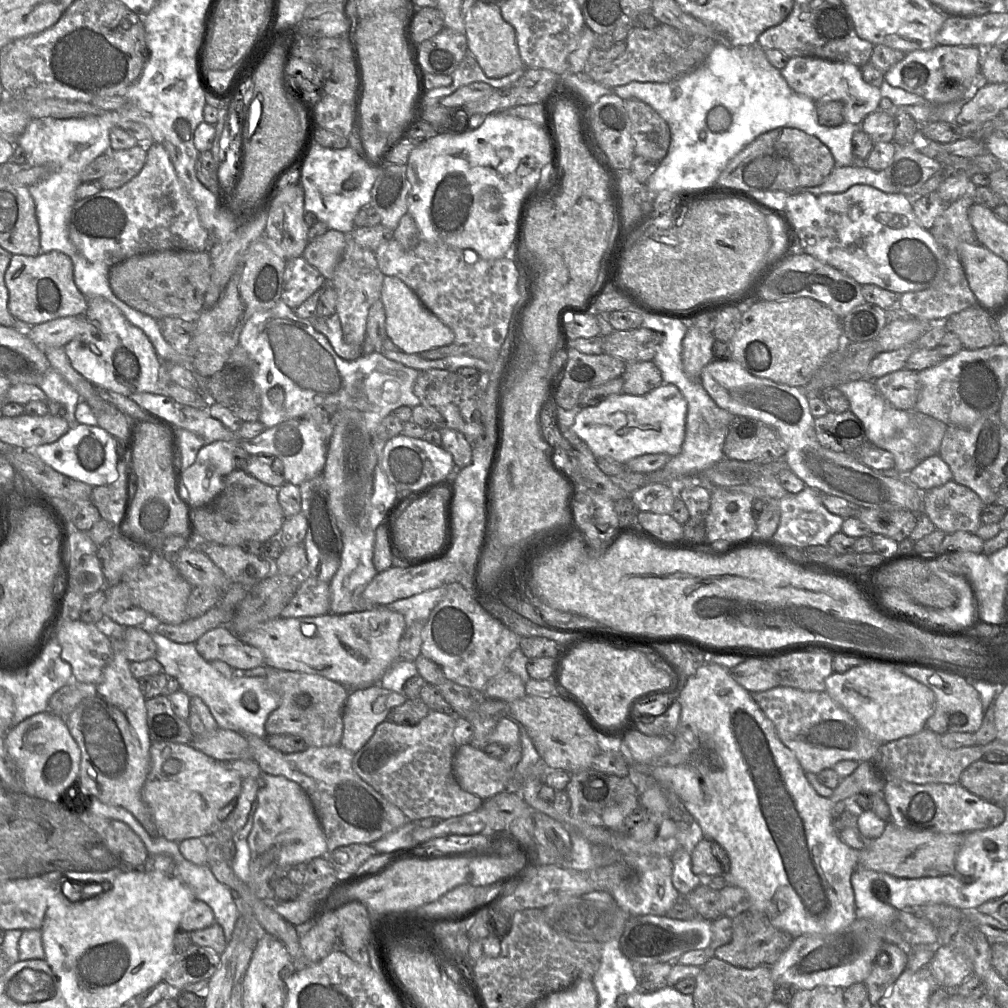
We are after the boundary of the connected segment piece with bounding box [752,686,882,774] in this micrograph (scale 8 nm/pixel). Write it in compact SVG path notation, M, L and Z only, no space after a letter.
M777 686L752 693L764 714L773 722L776 732L797 757L805 772L818 774L842 760L871 761L882 743L870 739L853 716L836 703L826 691L802 691Z

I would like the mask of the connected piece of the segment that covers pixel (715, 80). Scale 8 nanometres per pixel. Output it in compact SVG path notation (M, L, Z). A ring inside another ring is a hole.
M716 44L700 67L681 78L667 83L633 81L614 88L613 93L623 100L637 99L650 105L666 121L671 132L668 154L645 183L650 192L650 206L642 210L645 222L653 218L652 195L662 190L675 192L676 198L702 194L740 151L759 135L779 127L797 128L816 136L830 149L836 161L836 167L822 184L785 191L790 195L842 193L857 184L899 193L889 181L886 170L875 171L865 162L856 162L852 138L855 132L862 130L862 124L845 121L839 126L821 125L816 102L792 90L758 44L741 47Z

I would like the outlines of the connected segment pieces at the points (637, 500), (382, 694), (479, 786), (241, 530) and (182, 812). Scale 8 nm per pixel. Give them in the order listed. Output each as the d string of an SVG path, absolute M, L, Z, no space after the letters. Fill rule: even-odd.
M650 484L631 494L638 511L655 514L671 514L677 491L664 484Z
M379 684L351 690L343 712L343 738L341 745L356 753L370 740L376 727L380 723L387 721L386 718L389 712L406 701L407 698L403 694L384 689Z
M471 744L458 747L453 759L453 773L462 789L483 801L511 786L511 771L502 760Z
M236 469L228 475L228 477L225 480L223 490L212 503L210 503L207 506L202 506L197 508L194 508L193 506L191 507L191 521L194 528L194 534L190 535L191 538L193 538L195 535L195 537L200 538L204 542L216 543L219 545L240 546L243 542L249 540L259 541L260 543L263 544L264 542L274 539L275 537L280 537L281 539L281 529L284 522L284 514L283 514L283 507L278 500L277 488L262 483L260 480L249 475L244 470Z
M153 742L149 749L151 768L142 788L142 799L148 806L161 836L179 843L191 838L210 838L218 825L235 807L242 778L221 762L218 762L190 745L170 742Z

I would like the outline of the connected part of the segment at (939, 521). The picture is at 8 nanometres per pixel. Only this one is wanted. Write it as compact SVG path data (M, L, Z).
M952 479L924 492L921 512L930 518L936 529L946 534L957 531L975 533L982 524L981 513L984 507L984 503L974 491Z

